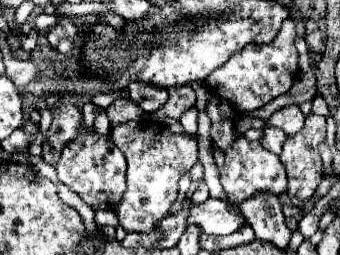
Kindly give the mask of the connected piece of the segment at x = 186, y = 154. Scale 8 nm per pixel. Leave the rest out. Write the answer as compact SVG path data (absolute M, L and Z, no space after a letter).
M128 121L124 125L116 125L110 131L112 141L122 149L128 161L126 173L126 191L116 205L116 215L124 231L140 231L150 233L154 223L168 215L168 209L178 197L178 181L186 175L192 165L198 161L198 143L196 135L172 133L168 127L160 127L156 123L146 125L142 121Z

